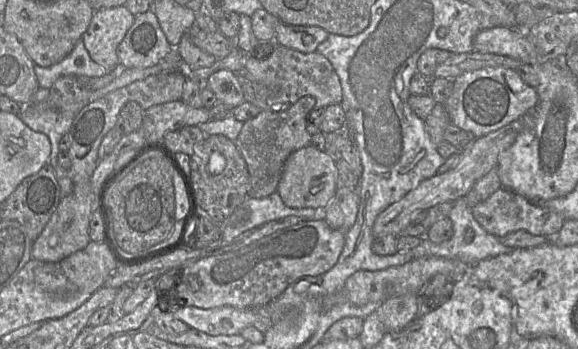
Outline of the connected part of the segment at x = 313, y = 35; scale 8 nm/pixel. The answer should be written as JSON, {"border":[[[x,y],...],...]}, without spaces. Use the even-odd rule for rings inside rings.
{"border":[[[279,22],[275,27],[274,41],[301,53],[311,53],[317,51],[318,45],[328,36],[327,31],[317,26],[295,26]]]}

